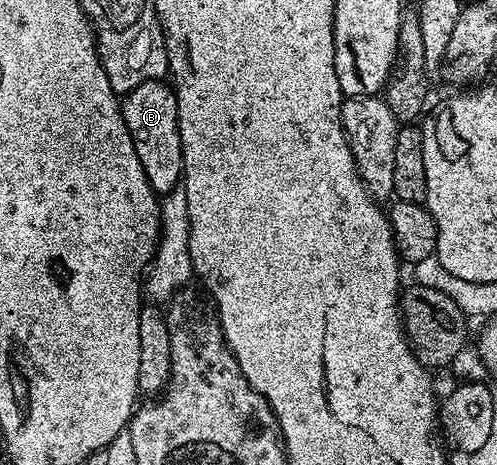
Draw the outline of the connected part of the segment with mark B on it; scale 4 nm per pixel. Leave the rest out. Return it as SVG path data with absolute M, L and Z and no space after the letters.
M164 80L142 82L142 86L123 97L120 113L124 116L126 130L130 130L130 138L134 138L138 162L142 162L142 170L146 170L146 178L152 189L157 194L177 191L184 174L184 151L180 145L175 87Z

